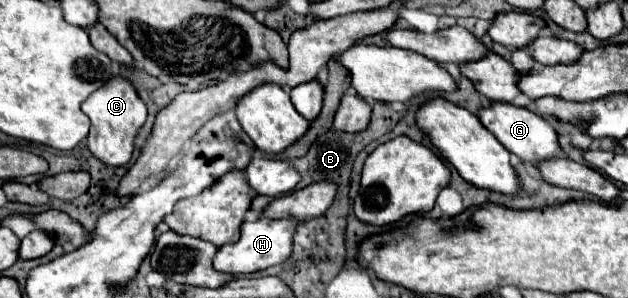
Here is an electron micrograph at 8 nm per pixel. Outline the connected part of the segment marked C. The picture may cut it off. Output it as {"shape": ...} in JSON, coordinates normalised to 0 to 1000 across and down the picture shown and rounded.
{"shape":[[[183,255],[177,282],[167,282],[154,309],[148,309],[129,349],[129,362],[139,362],[135,376],[145,403],[145,443],[139,456],[142,510],[170,557],[199,557],[209,537],[215,463],[234,403],[234,356],[218,322],[209,275]]]}

